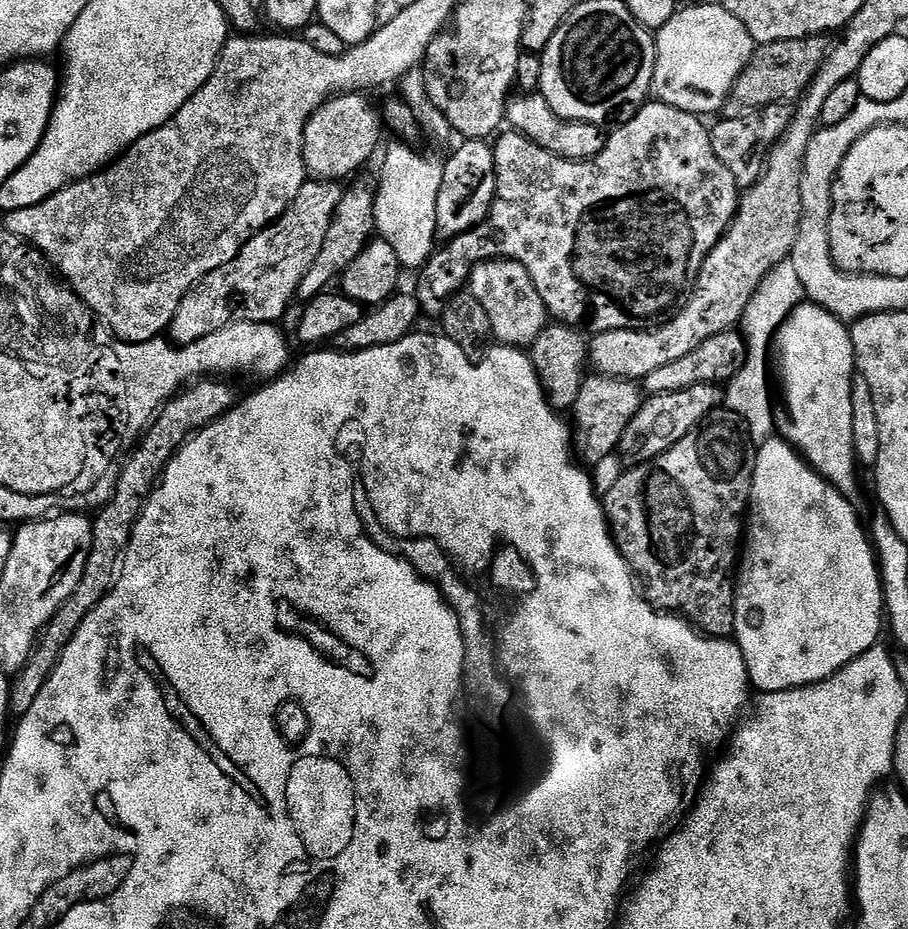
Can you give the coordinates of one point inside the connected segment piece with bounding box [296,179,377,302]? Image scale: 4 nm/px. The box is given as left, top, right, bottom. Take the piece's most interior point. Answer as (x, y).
(354, 224)

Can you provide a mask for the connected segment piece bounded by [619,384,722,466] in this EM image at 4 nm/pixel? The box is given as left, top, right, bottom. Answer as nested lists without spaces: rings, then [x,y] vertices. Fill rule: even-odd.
[[[695,384],[681,392],[649,395],[634,414],[630,426],[626,426],[626,434],[622,438],[619,451],[629,465],[644,464],[648,460],[658,458],[666,450],[670,450],[689,432],[694,432],[704,419],[717,411],[722,404],[722,392],[714,384]]]

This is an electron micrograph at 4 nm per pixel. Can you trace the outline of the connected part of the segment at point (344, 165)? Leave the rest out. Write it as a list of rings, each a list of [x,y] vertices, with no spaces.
[[[364,94],[333,96],[308,119],[304,127],[304,171],[311,179],[347,181],[375,154],[380,144],[382,116],[372,109],[368,98]]]

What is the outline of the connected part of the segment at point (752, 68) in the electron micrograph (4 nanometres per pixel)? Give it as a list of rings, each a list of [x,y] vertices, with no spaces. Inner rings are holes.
[[[808,36],[805,40],[783,40],[782,42],[770,42],[757,47],[752,53],[752,60],[742,70],[738,82],[734,86],[730,100],[734,105],[741,104],[741,109],[755,110],[765,108],[771,104],[792,104],[799,101],[800,97],[808,91],[812,79],[818,74],[822,62],[826,58],[830,47],[829,41],[824,36]]]

